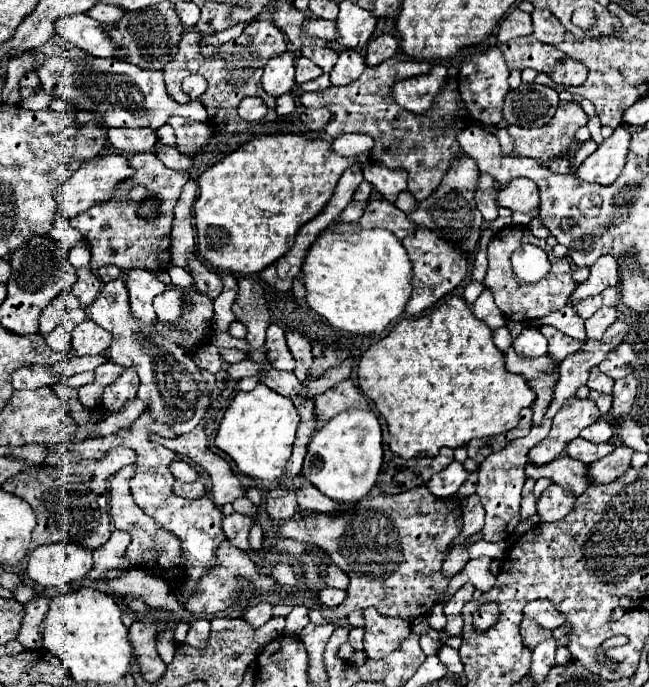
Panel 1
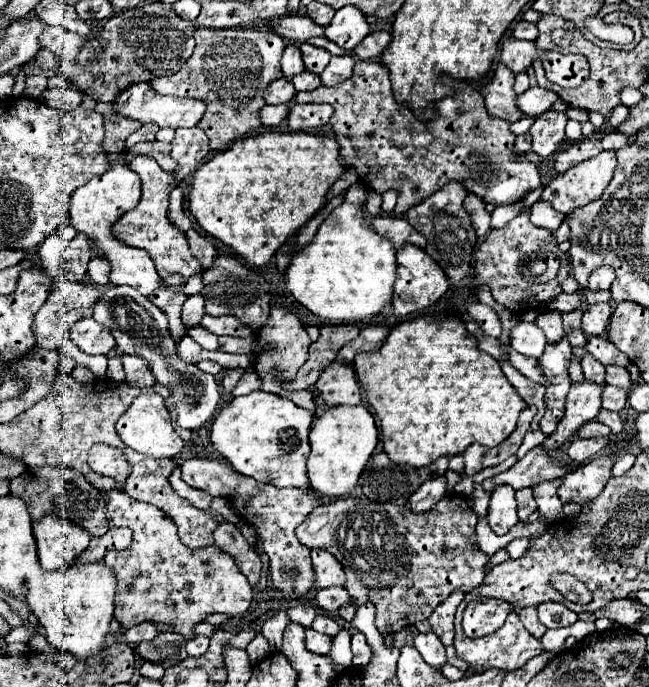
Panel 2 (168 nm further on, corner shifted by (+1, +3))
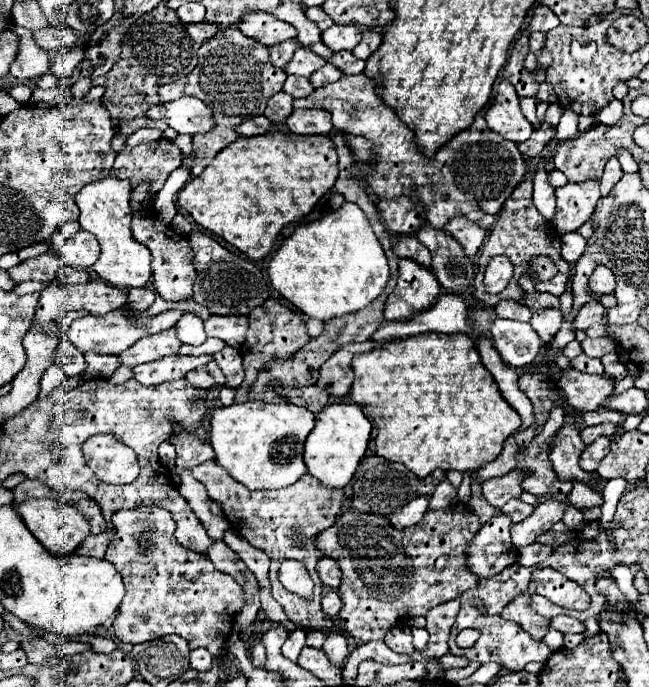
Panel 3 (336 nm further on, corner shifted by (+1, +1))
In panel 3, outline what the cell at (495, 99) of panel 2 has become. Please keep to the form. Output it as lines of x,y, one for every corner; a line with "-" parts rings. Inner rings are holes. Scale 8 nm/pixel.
501,81
497,85
497,93
495,93
493,105
485,113
485,121
491,131
515,143
527,141
533,131
531,123
521,113
519,97
509,81

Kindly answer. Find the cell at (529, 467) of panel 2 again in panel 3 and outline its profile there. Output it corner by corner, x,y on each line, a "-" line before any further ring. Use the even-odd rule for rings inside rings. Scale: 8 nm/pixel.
513,469
513,471
509,471
503,477
489,479
481,487
481,495
487,499
489,505
493,505
495,509
501,509
509,499
521,495
521,481
523,481
523,477
525,477
523,471

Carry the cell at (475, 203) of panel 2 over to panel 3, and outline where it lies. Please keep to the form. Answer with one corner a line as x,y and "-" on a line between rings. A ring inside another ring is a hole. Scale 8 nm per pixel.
463,215
451,219
445,227
443,227
445,233
451,233
451,237
455,237
455,241
459,241
459,245
463,245
463,251
467,253
467,257
475,257
479,247
483,245
485,237
487,237
487,231
481,229
479,225
475,225
473,221
465,219

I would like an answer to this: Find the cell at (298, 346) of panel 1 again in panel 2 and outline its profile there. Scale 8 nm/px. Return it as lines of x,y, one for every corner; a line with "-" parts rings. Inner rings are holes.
273,307
273,309
271,309
271,315
269,315
269,319
267,319
267,323
265,323
263,329
259,331
259,335
255,335
255,339
257,339
259,343
263,343
263,345
265,345
265,343
275,345
275,351
271,351
271,353
267,353
267,355
265,355
265,353
255,353
255,355
253,355
253,357
255,357
255,371
257,371
259,377
263,379
261,389
263,389
263,391
271,391
271,393
281,395
281,397
287,397
287,399
295,401
295,405
299,405
299,407
303,407
303,409
315,413
315,411
317,411
317,405
315,405
315,401
313,401
311,391
291,391
291,389
283,389
283,385
275,385
275,377
273,377
273,373
269,373
273,367
281,369
281,371
283,371
281,381
287,383
287,381
295,379
299,367
307,361
309,347
311,347
311,339
309,339
309,335
307,335
305,327
301,325
301,321
299,321
293,313
289,313
287,309
283,309
283,307

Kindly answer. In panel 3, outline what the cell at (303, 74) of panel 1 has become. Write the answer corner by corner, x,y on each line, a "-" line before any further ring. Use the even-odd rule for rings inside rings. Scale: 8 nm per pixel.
283,41
279,45
273,45
269,49
269,57
271,57
271,63
277,67
277,69
283,69
287,65
287,61
291,61
293,53
297,49
297,43
295,41

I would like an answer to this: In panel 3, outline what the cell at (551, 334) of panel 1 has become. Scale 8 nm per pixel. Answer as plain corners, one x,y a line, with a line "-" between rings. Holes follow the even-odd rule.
537,309
537,311
533,311
529,323
537,331
541,341
547,343
559,331
561,321
563,321
563,317
561,317
559,309

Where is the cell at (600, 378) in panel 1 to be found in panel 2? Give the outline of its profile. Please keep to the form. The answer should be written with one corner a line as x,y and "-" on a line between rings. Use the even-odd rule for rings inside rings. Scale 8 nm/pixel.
587,353
581,359
581,367
583,367
583,373
585,373
587,381
597,383
597,385
605,385
605,367
593,355

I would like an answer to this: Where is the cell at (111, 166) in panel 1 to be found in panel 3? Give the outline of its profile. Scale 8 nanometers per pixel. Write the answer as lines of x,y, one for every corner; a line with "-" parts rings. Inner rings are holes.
107,177
107,179
85,185
77,193
75,201
77,201
77,207
81,209
81,215
79,215
81,229
93,233
101,247
99,259
93,265
95,273
119,289
149,285
151,253
147,247
139,245
139,241
135,241
135,237
131,237
131,219
133,219
133,211
129,205
131,183
117,179
117,177

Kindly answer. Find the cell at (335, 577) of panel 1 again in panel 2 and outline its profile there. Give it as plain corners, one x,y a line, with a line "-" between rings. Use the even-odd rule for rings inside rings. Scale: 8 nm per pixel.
311,549
313,569
315,569
315,585
319,589
331,587
331,583
345,583
345,571
339,561
329,551

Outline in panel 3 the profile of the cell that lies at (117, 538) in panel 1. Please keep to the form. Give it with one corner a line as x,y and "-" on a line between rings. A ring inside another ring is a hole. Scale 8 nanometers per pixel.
105,531
101,535
89,535
83,545
79,545
77,553
79,555
89,555
89,557
97,557
97,559
103,559
105,557
105,549
109,545
109,541
113,539
115,531

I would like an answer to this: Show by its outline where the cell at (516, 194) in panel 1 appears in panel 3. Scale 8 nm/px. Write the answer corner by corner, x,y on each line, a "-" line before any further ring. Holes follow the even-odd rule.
365,73
343,75
339,81
319,87
303,99
295,99
293,105
295,105
295,109
299,109
299,107
325,109
333,115
333,127
337,127
339,131
349,133
349,135
363,135
365,139
373,141
373,145
375,145
373,153
377,155
377,161
373,165
363,165
361,175
367,181
367,185
371,187
371,191
375,193
375,197
395,199
395,197
405,195
405,197
421,201
427,209
427,221
435,229
443,229
443,225
447,225
447,221
451,217
465,215
473,209
481,209
483,213
497,215
501,211
503,203
507,201
507,197
513,193
513,189
527,177
527,165
523,161
523,155
517,149
517,143
511,143
511,141
503,139
499,133
493,133
481,115
475,117
473,125
467,131
461,131
459,135
455,135
433,157
425,157
421,151
417,151
411,129
407,129
407,125
403,125
399,121
399,117
391,109
387,109
387,105
383,105
383,101
379,101
379,97
375,93
375,81
369,79

